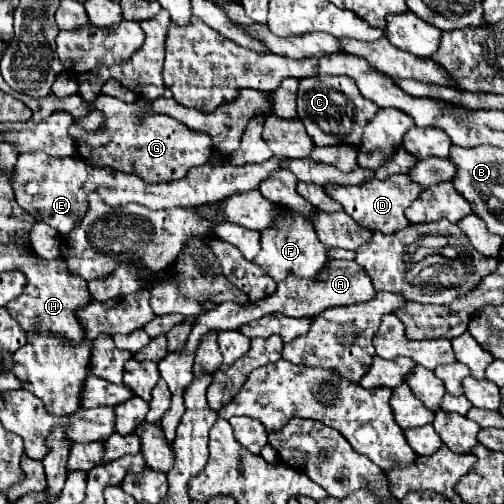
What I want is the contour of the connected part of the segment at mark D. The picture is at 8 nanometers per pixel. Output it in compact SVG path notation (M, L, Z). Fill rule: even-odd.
M392 175L392 179L370 179L370 183L364 185L352 185L352 187L332 187L332 183L328 183L328 187L324 187L324 191L328 191L328 195L338 201L342 205L342 209L356 221L360 223L360 227L364 229L378 229L382 233L396 233L404 227L408 227L408 219L404 215L404 211L410 207L412 201L418 199L422 187L418 183L414 183L408 175Z

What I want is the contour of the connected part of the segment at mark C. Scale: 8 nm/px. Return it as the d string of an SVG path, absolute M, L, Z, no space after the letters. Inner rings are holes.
M316 75L308 79L300 79L298 83L298 101L296 101L298 119L304 123L308 135L318 147L324 147L330 143L360 143L360 133L368 119L366 115L376 115L378 109L380 107L376 103L362 97L356 83L348 77ZM344 117L348 117L346 123L344 123Z

